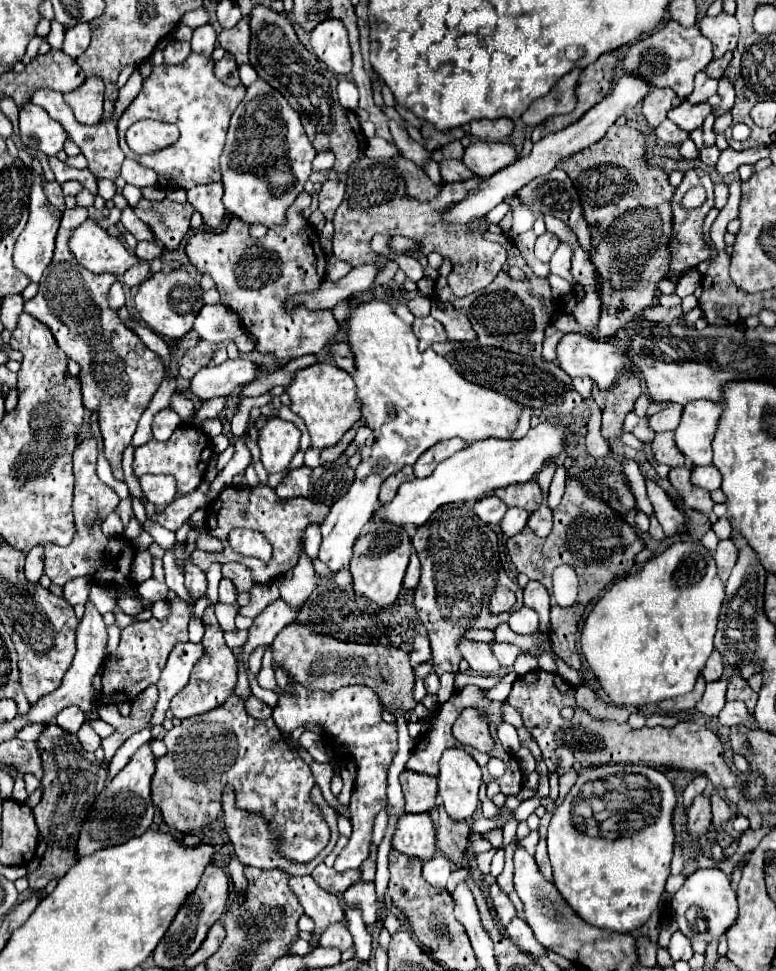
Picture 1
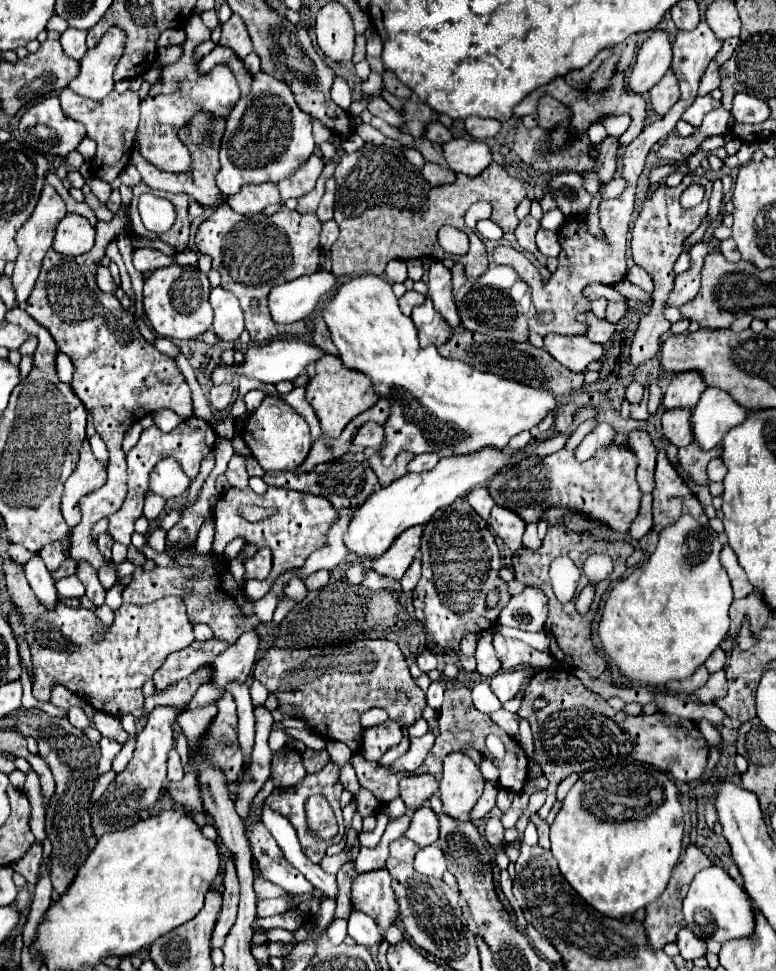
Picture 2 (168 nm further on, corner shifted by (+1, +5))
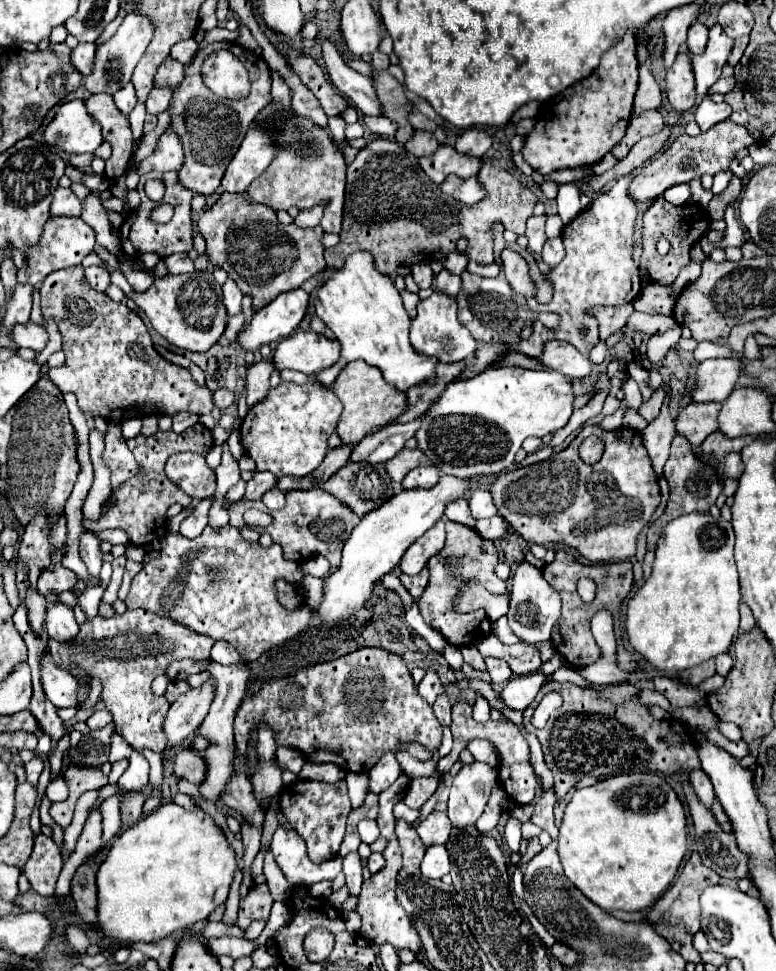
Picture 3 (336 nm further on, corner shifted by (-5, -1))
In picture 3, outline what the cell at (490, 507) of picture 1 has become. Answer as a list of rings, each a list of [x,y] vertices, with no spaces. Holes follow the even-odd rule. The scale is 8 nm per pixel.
[[[474,490],[472,496],[470,496],[470,510],[472,510],[472,516],[476,520],[480,518],[492,518],[496,514],[496,506],[492,502],[492,496],[488,490]]]

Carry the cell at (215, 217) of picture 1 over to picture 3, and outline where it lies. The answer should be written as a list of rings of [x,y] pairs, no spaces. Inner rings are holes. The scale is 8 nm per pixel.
[[[214,42],[214,44],[210,44],[208,52],[214,52],[220,48],[228,48],[234,56],[240,58],[240,62],[244,62],[244,66],[250,74],[250,84],[252,84],[250,96],[240,102],[228,102],[228,100],[216,98],[208,90],[208,86],[202,82],[202,74],[196,74],[196,68],[200,68],[200,64],[192,62],[190,66],[186,66],[186,76],[170,102],[172,128],[180,134],[182,146],[186,152],[186,162],[178,174],[178,182],[184,188],[196,188],[192,192],[202,194],[202,196],[210,196],[216,192],[216,188],[226,172],[226,164],[230,164],[230,160],[234,158],[234,152],[238,150],[250,122],[254,122],[256,116],[260,114],[260,110],[270,102],[270,70],[268,70],[264,58],[244,50],[242,46],[238,46],[234,42]],[[202,116],[208,116],[208,118],[202,120]],[[192,120],[198,120],[198,124],[194,124]],[[196,130],[198,130],[198,134],[196,134]]]

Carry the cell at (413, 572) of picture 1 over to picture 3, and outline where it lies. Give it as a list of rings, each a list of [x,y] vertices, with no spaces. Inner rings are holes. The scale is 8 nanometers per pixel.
[[[424,568],[424,570],[422,570],[420,574],[416,574],[416,576],[406,576],[406,574],[402,574],[400,580],[402,580],[402,586],[408,590],[410,596],[420,598],[422,592],[424,592],[424,588],[426,588],[426,584],[428,584],[428,572],[426,572],[426,568]]]

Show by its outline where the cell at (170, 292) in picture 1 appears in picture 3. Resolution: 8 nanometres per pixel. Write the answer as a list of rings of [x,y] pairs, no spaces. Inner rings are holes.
[[[212,270],[192,272],[192,274],[166,274],[164,278],[156,278],[154,284],[136,296],[134,300],[150,318],[154,330],[164,336],[170,344],[192,350],[206,352],[212,344],[218,342],[226,328],[226,308],[222,304],[222,288],[214,280]]]

